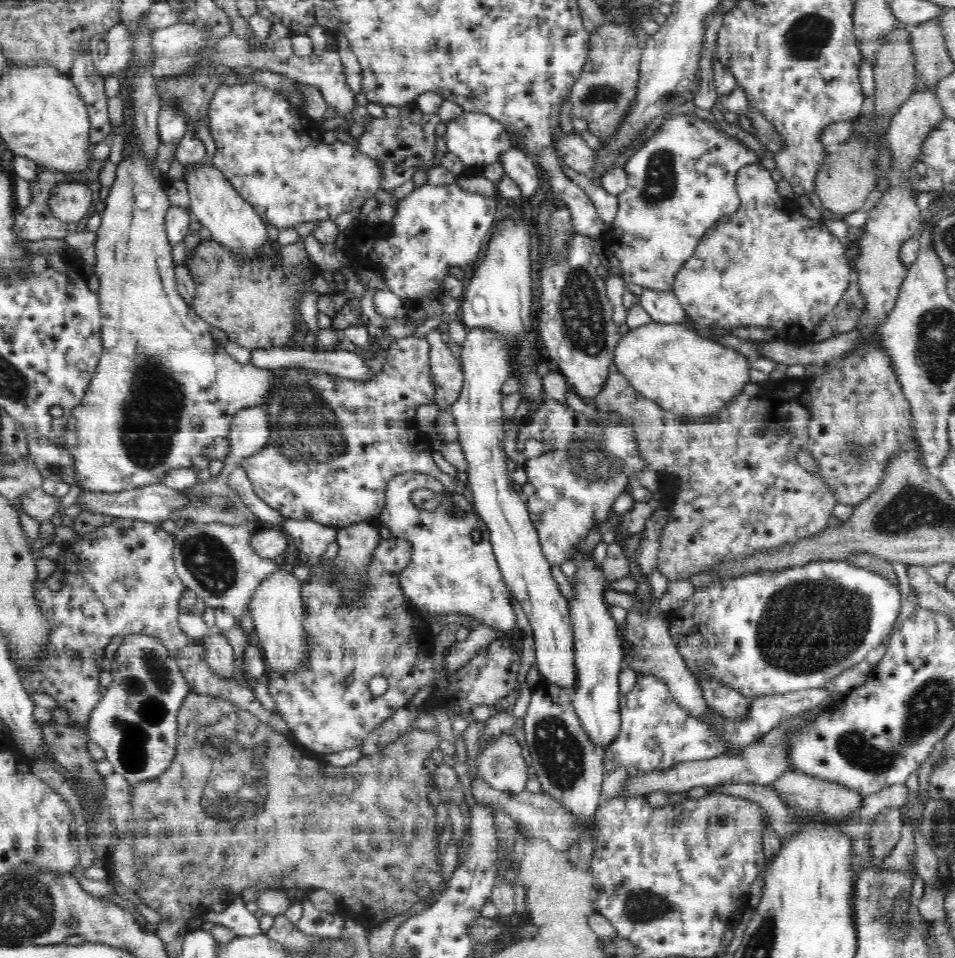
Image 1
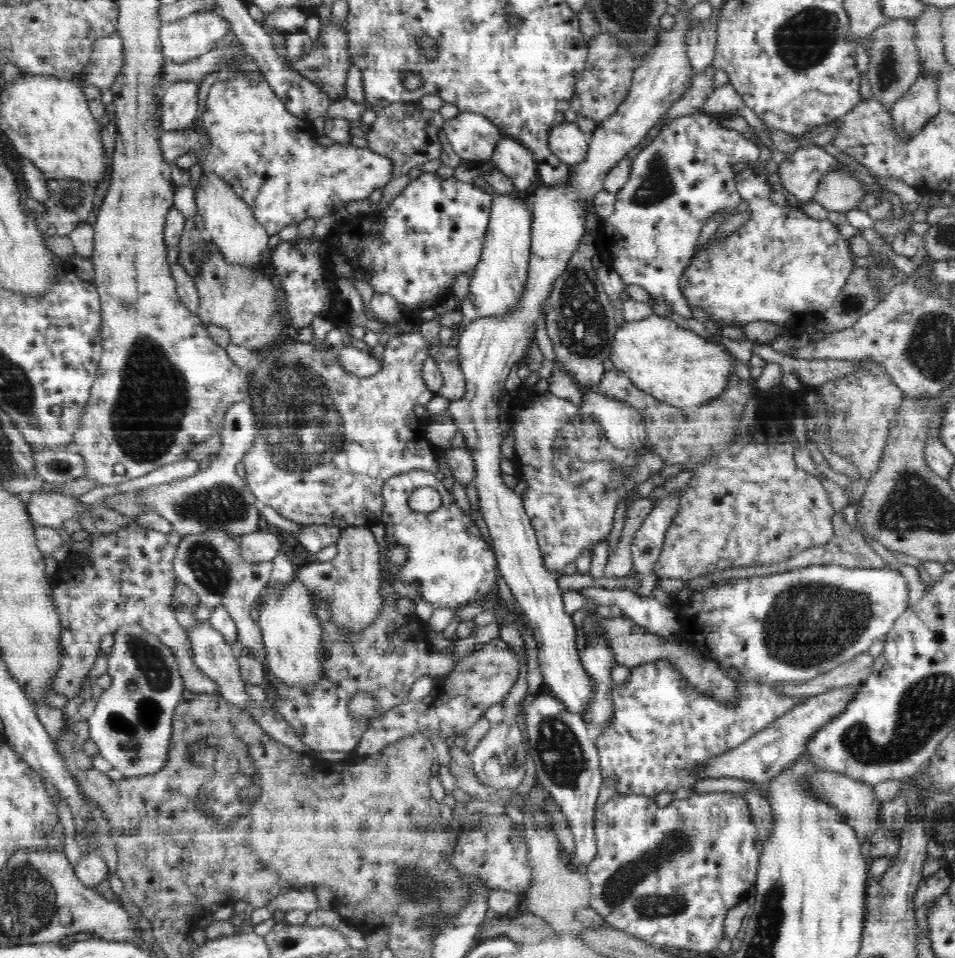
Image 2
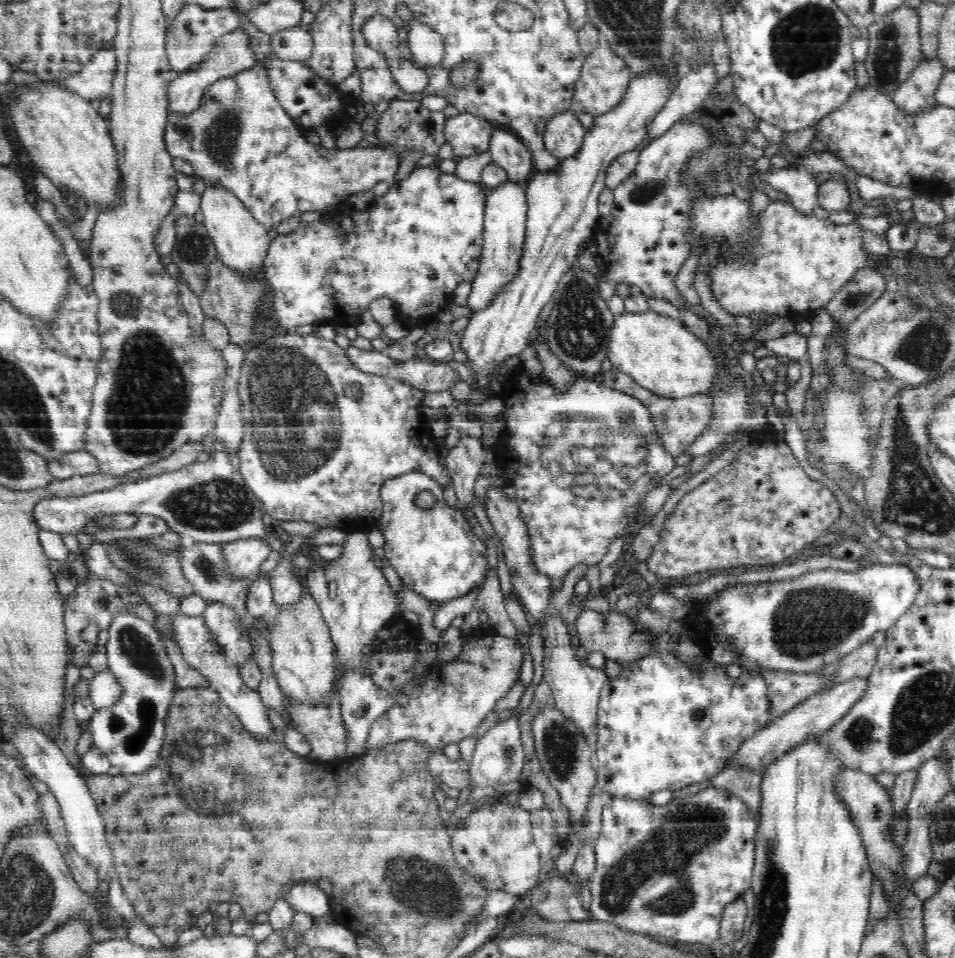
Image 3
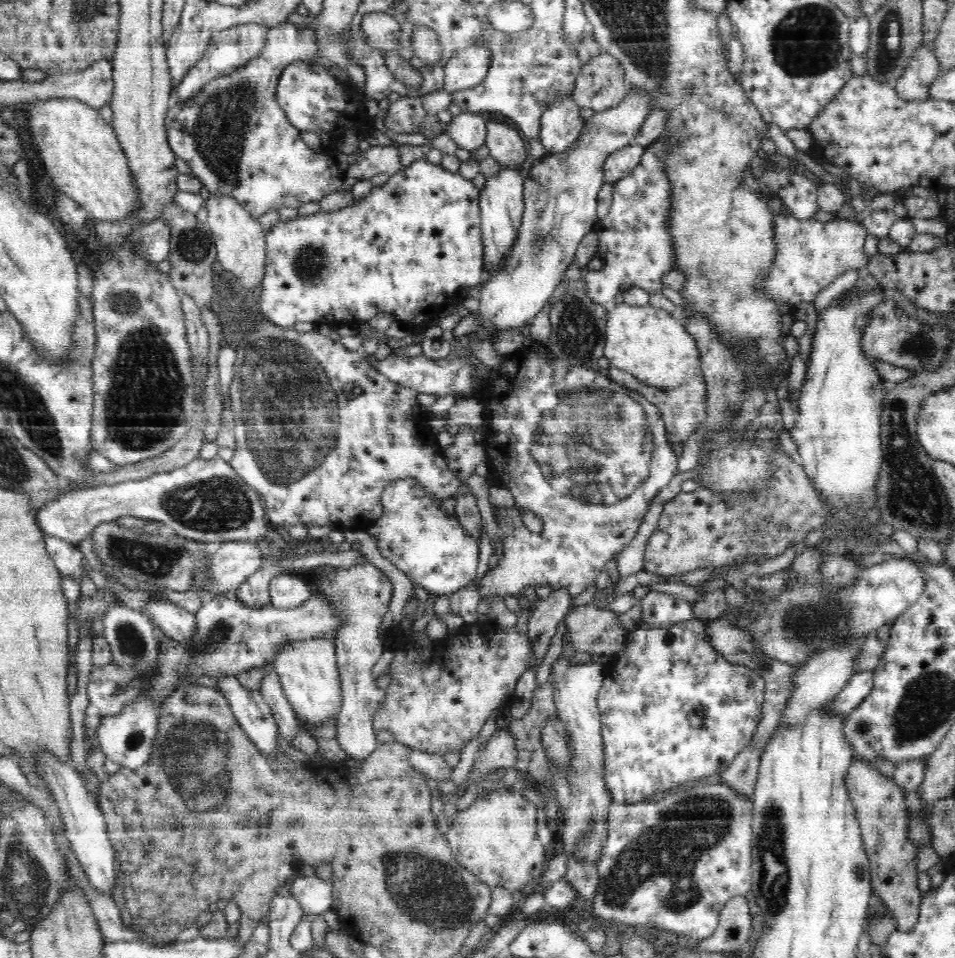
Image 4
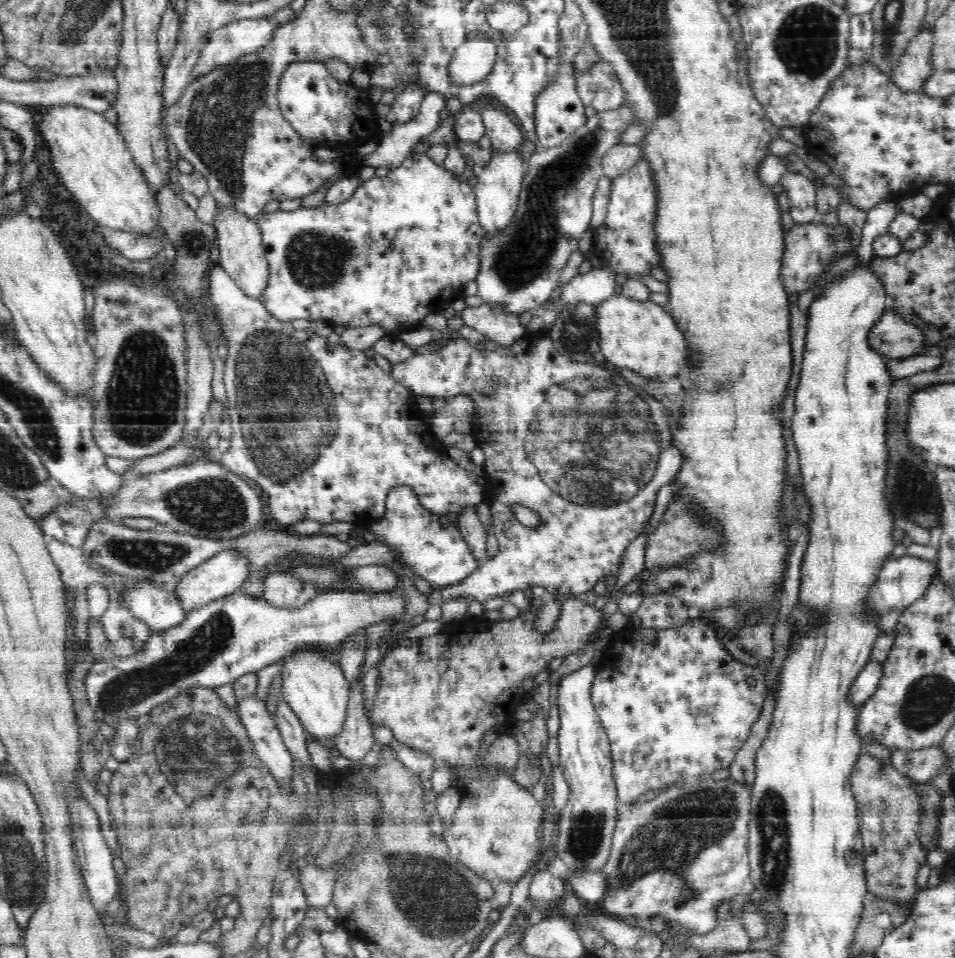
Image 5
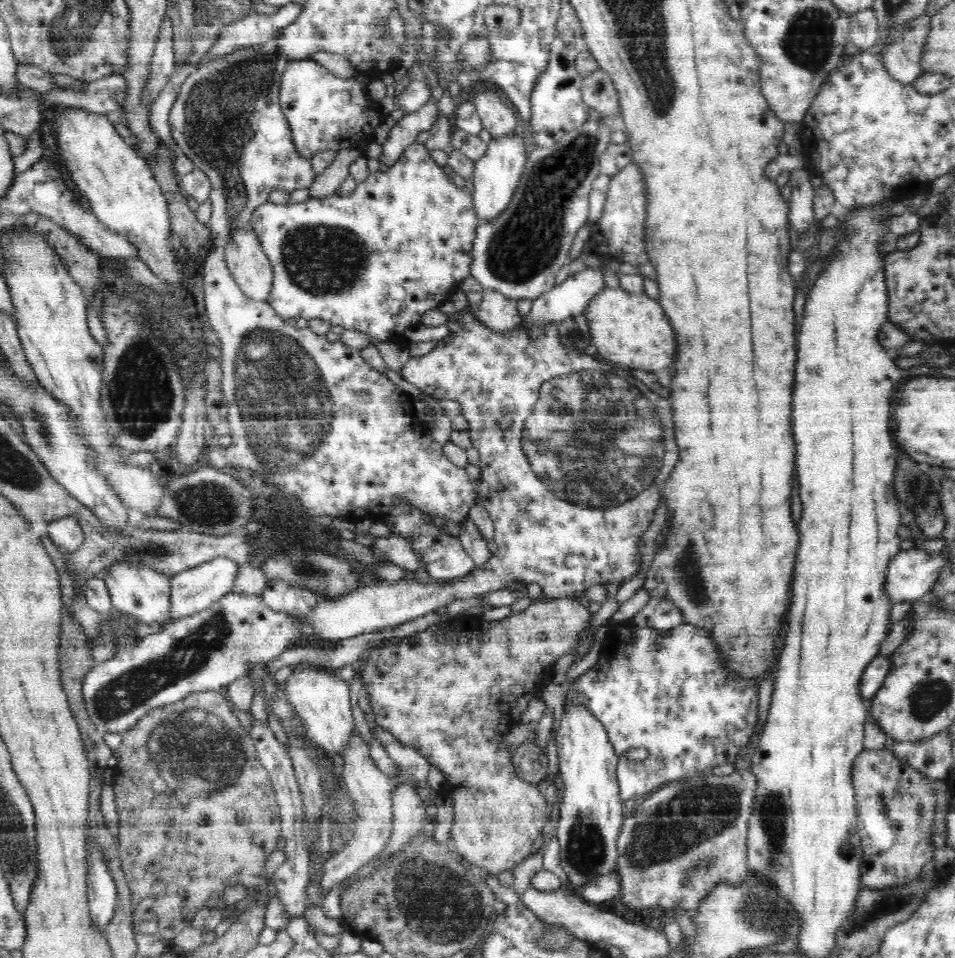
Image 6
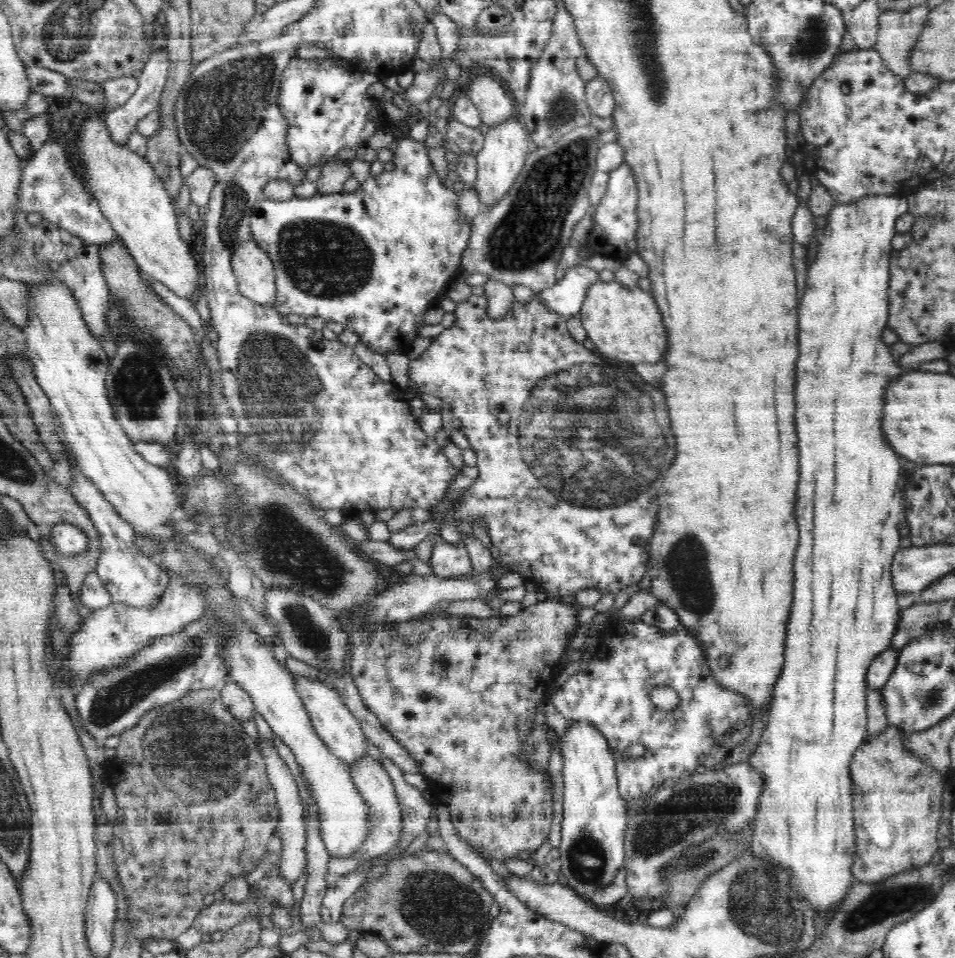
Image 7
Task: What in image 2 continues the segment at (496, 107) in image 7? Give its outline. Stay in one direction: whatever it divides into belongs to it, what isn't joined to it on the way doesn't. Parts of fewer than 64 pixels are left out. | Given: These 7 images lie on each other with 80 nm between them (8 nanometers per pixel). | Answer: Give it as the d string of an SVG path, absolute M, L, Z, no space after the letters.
M500 137L490 160L510 177L512 184L520 192L532 191L539 182L534 155L516 139Z

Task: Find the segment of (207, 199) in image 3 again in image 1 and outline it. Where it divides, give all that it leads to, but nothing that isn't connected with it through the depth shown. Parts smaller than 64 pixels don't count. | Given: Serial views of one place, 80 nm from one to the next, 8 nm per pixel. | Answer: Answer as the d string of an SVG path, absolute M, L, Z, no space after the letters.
M198 161L184 166L183 180L186 181L187 194L190 197L190 212L195 220L198 220L203 226L206 226L211 232L211 239L218 244L225 245L226 248L234 250L242 255L250 255L260 248L268 239L266 225L258 216L257 209L242 198L241 193L229 183L224 173L216 165L205 164L204 161Z

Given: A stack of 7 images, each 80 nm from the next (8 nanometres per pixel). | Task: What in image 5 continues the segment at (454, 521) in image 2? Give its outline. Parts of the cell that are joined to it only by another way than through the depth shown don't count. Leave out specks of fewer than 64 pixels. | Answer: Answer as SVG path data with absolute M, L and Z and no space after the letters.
M400 484L390 488L386 496L386 512L384 518L373 524L376 540L392 544L404 560L432 586L446 588L460 583L472 575L480 565L474 557L471 546L454 526L442 528L438 516L434 512L426 512L420 503L420 497L410 485Z

